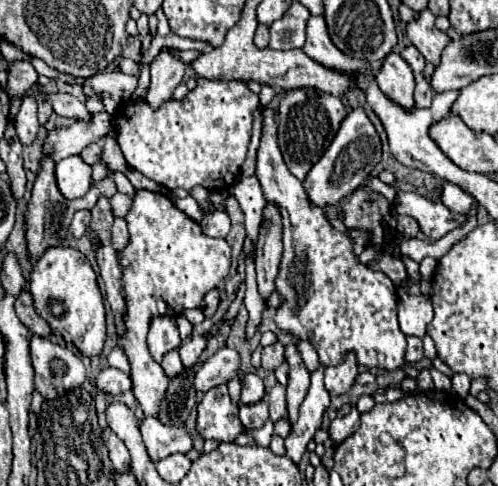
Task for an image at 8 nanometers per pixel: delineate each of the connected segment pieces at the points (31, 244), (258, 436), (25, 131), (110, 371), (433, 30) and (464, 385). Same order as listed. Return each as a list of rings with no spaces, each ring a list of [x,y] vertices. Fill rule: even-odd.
[[[44,156],[42,164],[40,164],[40,170],[36,172],[36,180],[34,180],[34,186],[32,186],[32,196],[28,200],[28,214],[26,214],[24,230],[26,230],[26,244],[28,244],[26,250],[28,250],[30,264],[36,264],[38,258],[48,248],[58,246],[58,244],[64,242],[64,238],[68,236],[68,226],[70,226],[70,220],[72,220],[74,212],[78,212],[78,210],[92,210],[94,204],[98,202],[98,198],[102,198],[102,196],[104,198],[112,198],[116,194],[116,184],[112,182],[112,178],[104,178],[104,180],[100,180],[100,182],[92,185],[86,196],[68,200],[58,190],[54,166],[56,166],[56,162],[52,160],[52,156]]]
[[[268,420],[262,428],[258,428],[256,432],[252,432],[252,430],[246,430],[246,432],[250,432],[252,436],[254,436],[254,440],[256,440],[256,444],[258,446],[268,446],[270,444],[270,438],[272,438],[272,432],[274,432],[274,424]]]
[[[26,94],[24,100],[22,100],[22,108],[14,120],[14,126],[16,126],[16,132],[18,132],[18,138],[20,142],[26,146],[26,144],[32,144],[38,136],[38,118],[36,118],[36,100],[34,96]]]
[[[104,368],[98,376],[96,376],[96,382],[94,382],[96,390],[104,392],[104,394],[110,394],[110,396],[118,396],[126,390],[132,388],[132,380],[128,374],[116,370],[116,368]]]
[[[428,8],[418,12],[418,16],[408,22],[406,36],[420,50],[420,54],[436,66],[436,60],[440,60],[440,52],[450,38],[434,26],[434,20],[436,16]]]
[[[454,374],[452,376],[452,392],[464,400],[468,396],[468,390],[470,390],[470,378],[464,374]]]

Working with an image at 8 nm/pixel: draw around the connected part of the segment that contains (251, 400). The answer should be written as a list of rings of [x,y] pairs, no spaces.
[[[246,374],[242,380],[242,404],[256,404],[264,398],[264,384],[256,374]]]

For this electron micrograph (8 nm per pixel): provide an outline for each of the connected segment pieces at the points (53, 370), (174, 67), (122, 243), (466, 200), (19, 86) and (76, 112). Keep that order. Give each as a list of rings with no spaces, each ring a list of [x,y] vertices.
[[[30,338],[30,360],[34,366],[34,388],[44,400],[56,400],[86,380],[86,368],[68,348],[46,338]]]
[[[162,52],[152,62],[152,80],[146,96],[146,102],[150,108],[156,110],[172,98],[176,86],[182,82],[184,70],[186,70],[186,64],[170,52]]]
[[[116,218],[114,220],[114,226],[112,226],[112,246],[116,250],[116,254],[120,256],[122,250],[126,248],[128,244],[128,228],[126,228],[126,222],[122,218]]]
[[[444,184],[442,192],[442,202],[444,206],[454,212],[454,214],[468,214],[468,210],[474,206],[472,196],[468,196],[460,186],[456,184]]]
[[[14,62],[12,72],[8,72],[8,94],[10,98],[24,96],[24,92],[38,82],[38,72],[28,62]]]
[[[56,92],[56,94],[44,94],[44,98],[52,104],[52,110],[60,116],[78,118],[78,120],[88,120],[90,118],[90,112],[86,110],[86,106],[78,98],[74,98],[72,94]]]

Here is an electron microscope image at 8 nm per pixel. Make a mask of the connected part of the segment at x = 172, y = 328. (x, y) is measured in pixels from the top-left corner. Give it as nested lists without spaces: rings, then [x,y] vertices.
[[[156,316],[150,322],[150,332],[148,332],[148,348],[154,356],[156,362],[162,360],[162,356],[174,348],[180,346],[180,336],[178,336],[178,324],[174,316]]]

